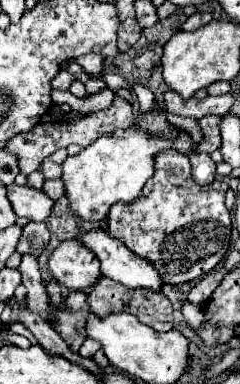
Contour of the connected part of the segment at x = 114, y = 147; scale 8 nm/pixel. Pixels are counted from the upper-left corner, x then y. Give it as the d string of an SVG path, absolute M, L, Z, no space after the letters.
M137 125L129 129L117 129L111 135L99 137L93 145L85 147L79 155L67 157L63 163L63 183L69 199L69 207L75 215L85 221L101 221L107 217L111 205L119 201L133 201L149 177L155 173L155 157L167 149L175 149L179 153L189 155L193 149L191 135L187 131L179 131L175 139L163 139L153 135Z

